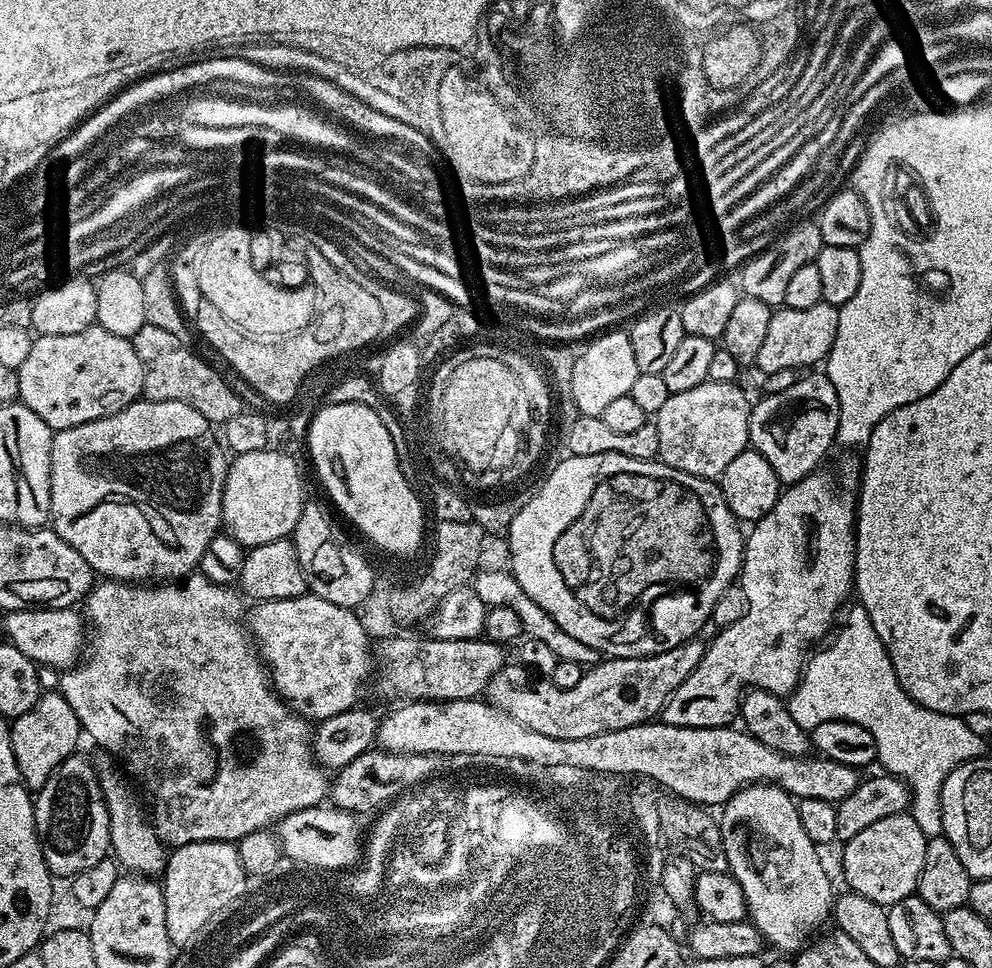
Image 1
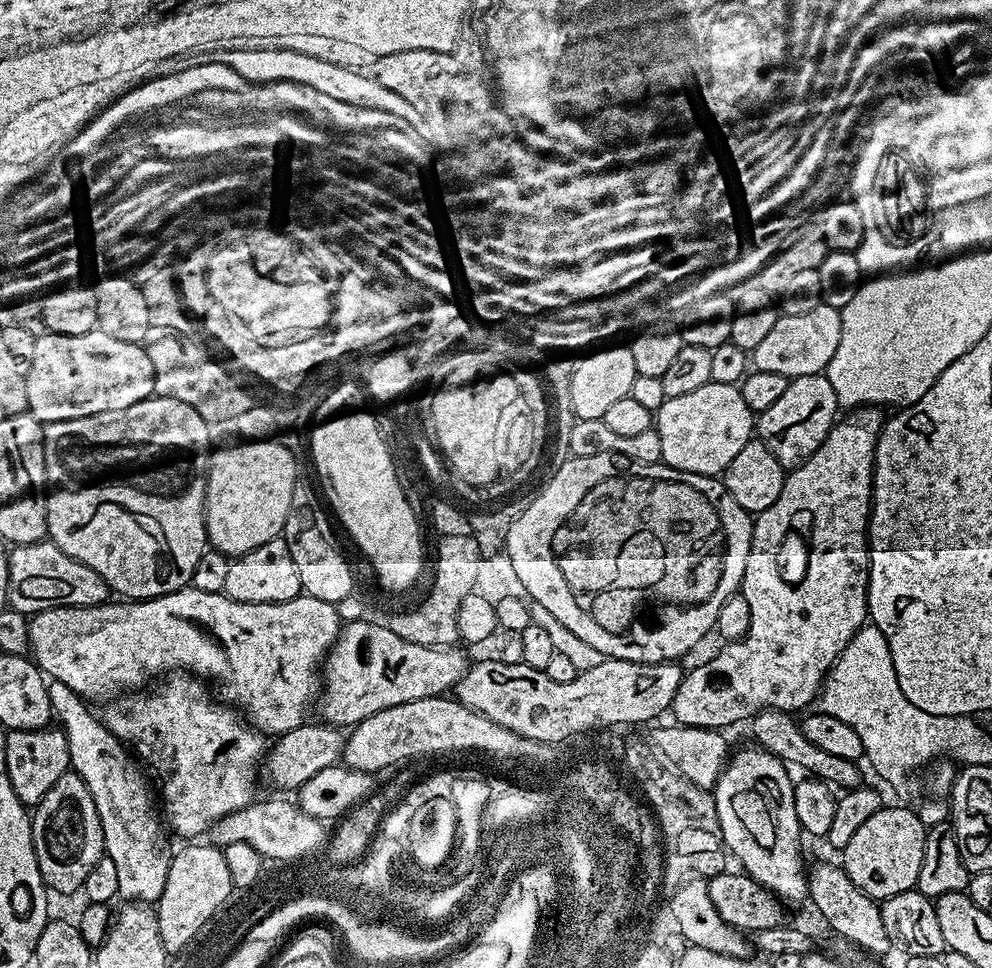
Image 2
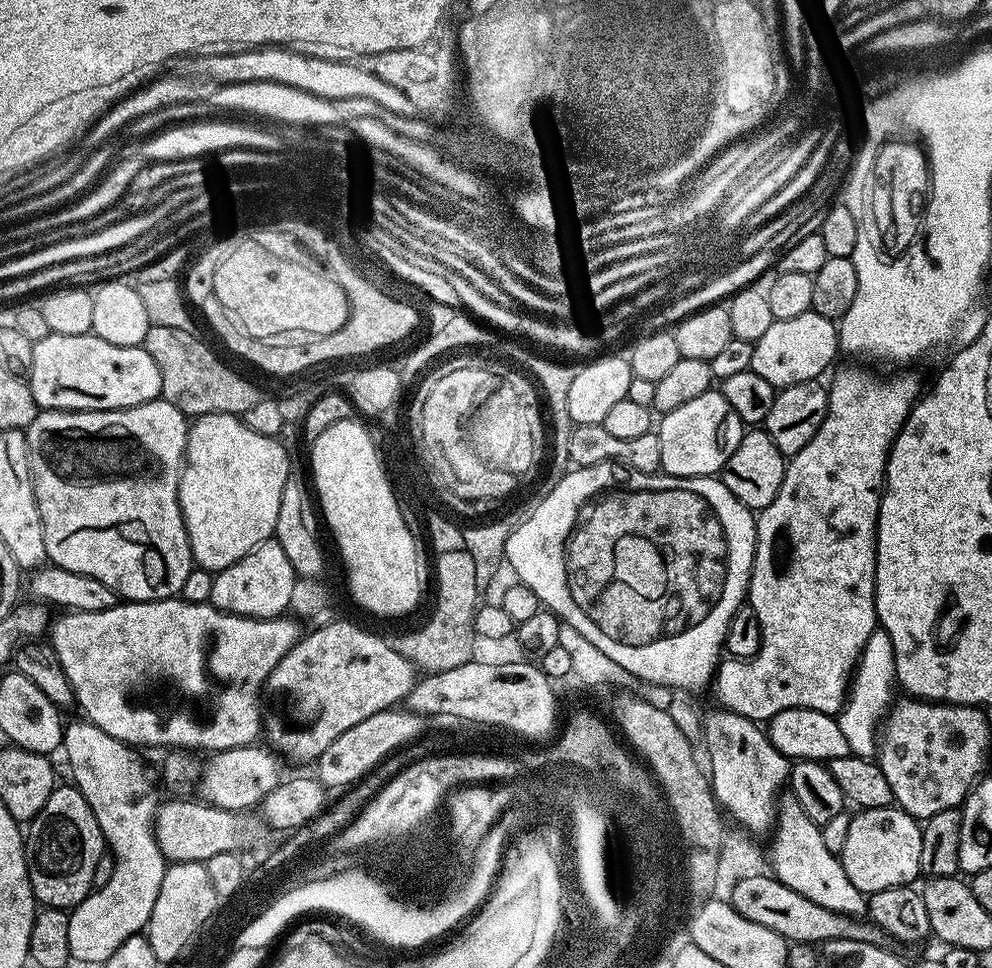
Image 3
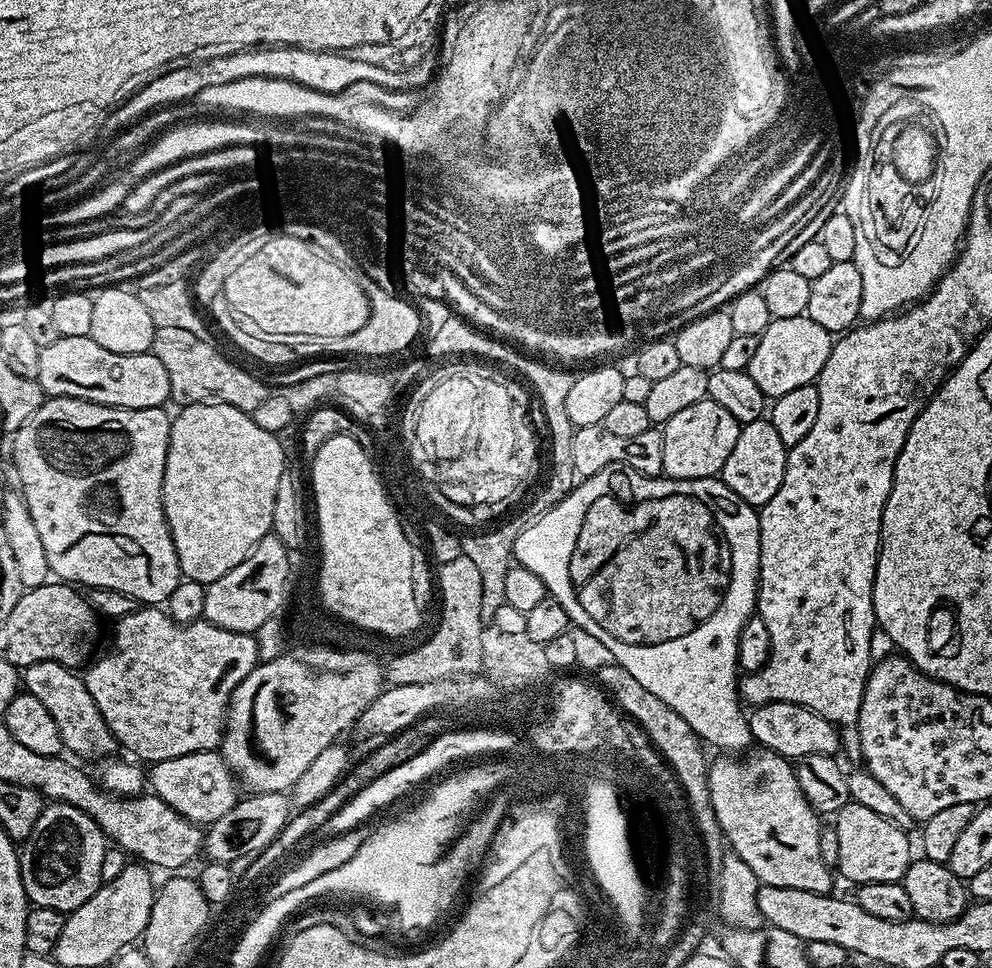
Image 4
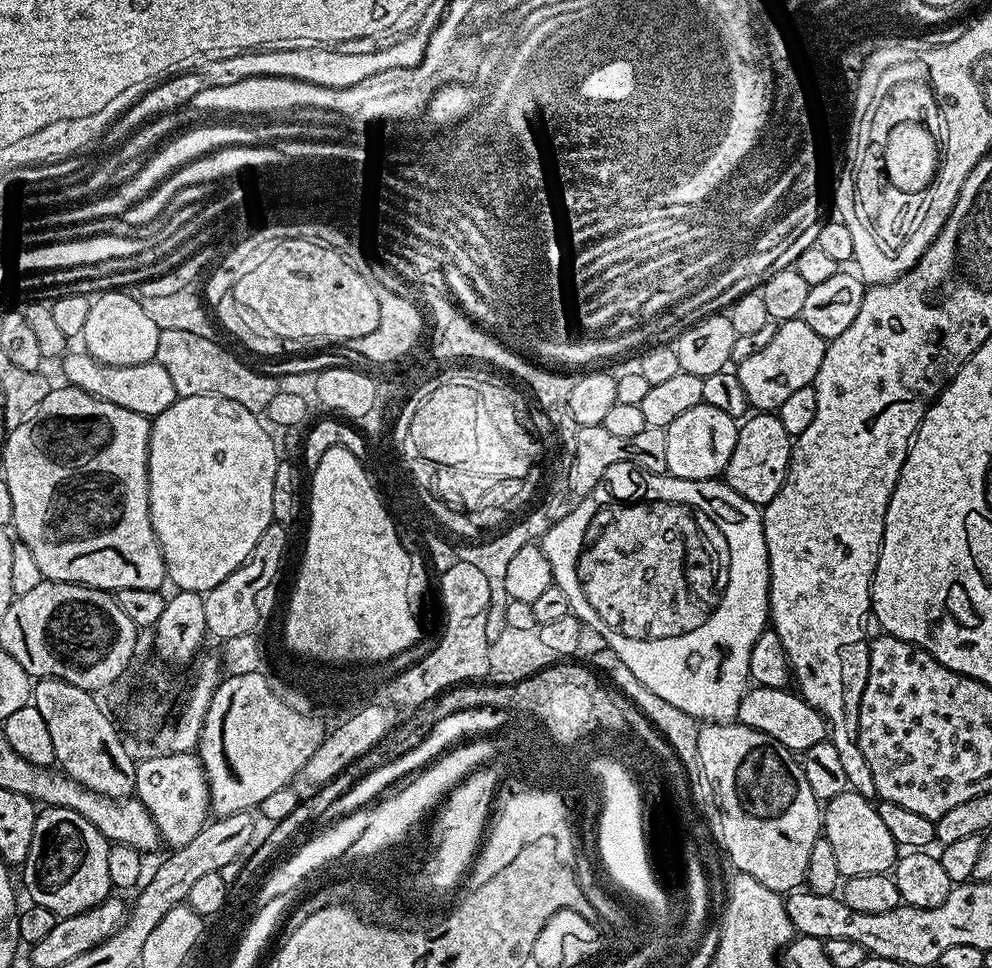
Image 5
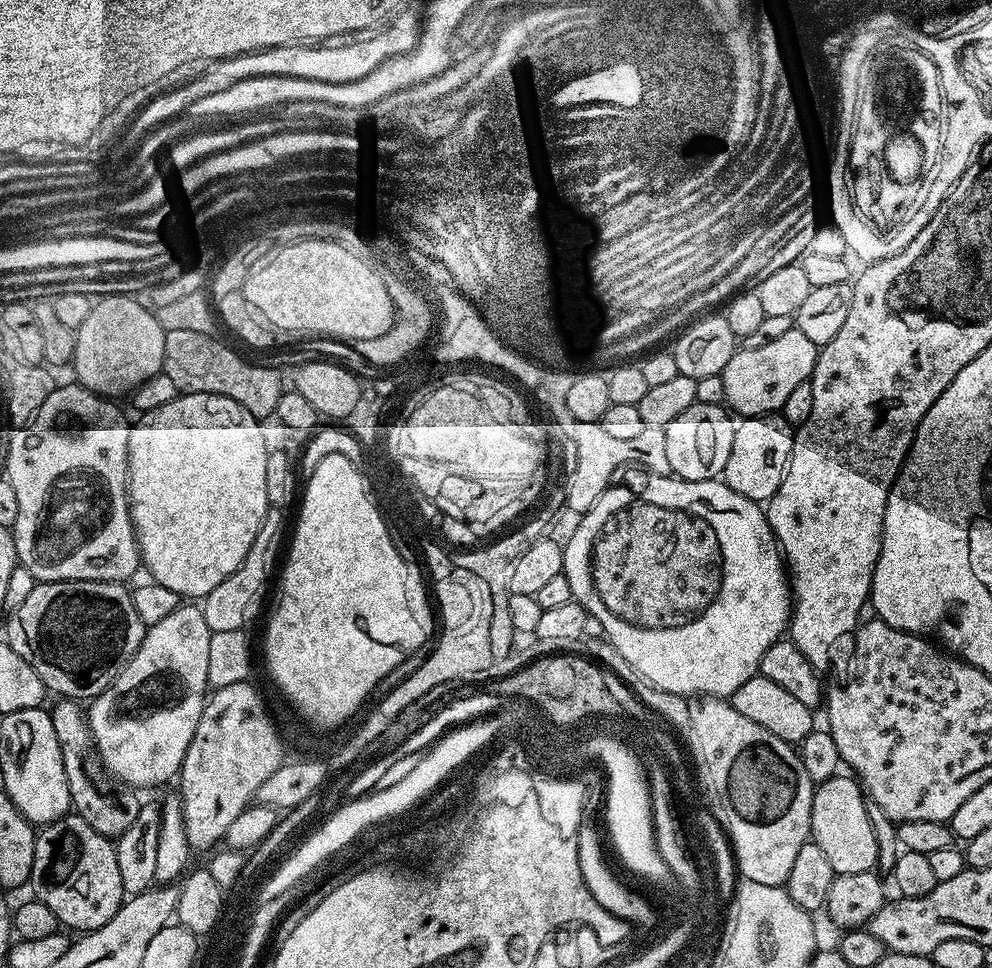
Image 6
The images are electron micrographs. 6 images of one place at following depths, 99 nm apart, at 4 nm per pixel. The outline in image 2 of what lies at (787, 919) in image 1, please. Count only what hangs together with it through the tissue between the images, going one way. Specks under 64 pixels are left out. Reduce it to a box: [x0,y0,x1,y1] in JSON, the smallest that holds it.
[714,746,808,901]

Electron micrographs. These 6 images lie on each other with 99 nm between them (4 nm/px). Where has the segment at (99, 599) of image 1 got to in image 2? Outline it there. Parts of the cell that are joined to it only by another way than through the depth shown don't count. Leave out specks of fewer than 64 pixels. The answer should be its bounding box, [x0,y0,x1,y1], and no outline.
[102,670,266,838]

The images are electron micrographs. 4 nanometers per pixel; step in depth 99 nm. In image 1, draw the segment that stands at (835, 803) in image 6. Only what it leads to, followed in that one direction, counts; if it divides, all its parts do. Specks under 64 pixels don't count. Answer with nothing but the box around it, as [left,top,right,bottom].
[843,814,928,905]

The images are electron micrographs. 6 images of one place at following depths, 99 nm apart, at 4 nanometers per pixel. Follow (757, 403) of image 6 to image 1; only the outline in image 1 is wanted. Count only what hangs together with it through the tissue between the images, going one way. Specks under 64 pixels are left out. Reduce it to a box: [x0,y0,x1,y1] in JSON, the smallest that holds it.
[755,302,838,374]

